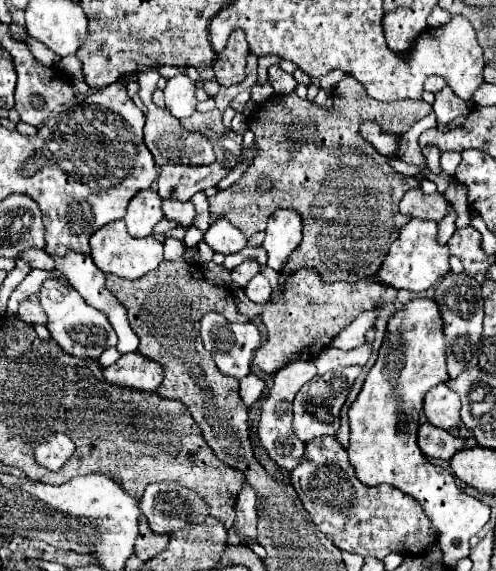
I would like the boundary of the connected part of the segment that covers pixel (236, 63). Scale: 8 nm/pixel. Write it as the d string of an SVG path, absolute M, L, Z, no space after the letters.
M235 28L229 36L225 52L215 62L215 76L221 86L233 86L245 80L245 60L249 54L249 46L245 40L245 32Z

